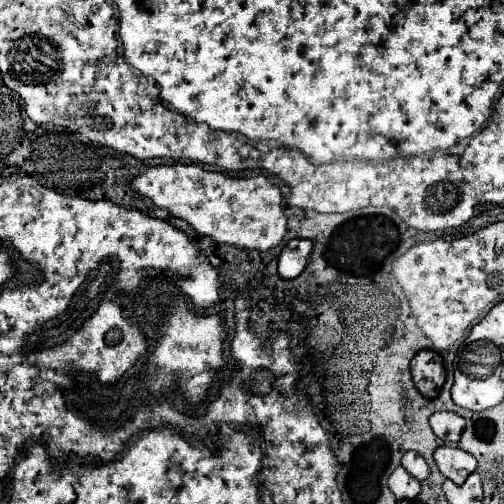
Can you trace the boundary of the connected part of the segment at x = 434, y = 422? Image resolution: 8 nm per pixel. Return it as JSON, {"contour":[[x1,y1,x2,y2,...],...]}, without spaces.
{"contour":[[435,412,429,418,429,424,445,444,457,444,465,428,465,418,455,412]]}

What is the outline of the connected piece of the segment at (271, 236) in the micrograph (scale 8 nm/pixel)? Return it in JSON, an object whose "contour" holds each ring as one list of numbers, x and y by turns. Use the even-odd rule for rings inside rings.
{"contour":[[163,164,151,166,147,172,135,176,135,180,131,180,131,190,151,198,155,206,169,210,173,216,189,222,201,236,211,236,219,244,231,244,249,250,271,250,279,246,287,234,287,216,283,212,281,188,271,184,263,174,253,178,231,178,221,172,203,170,197,164]]}

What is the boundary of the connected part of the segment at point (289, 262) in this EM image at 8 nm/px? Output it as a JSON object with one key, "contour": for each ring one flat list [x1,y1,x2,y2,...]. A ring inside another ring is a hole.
{"contour":[[291,240,279,256,279,274,287,280,297,278,311,260,311,240]]}

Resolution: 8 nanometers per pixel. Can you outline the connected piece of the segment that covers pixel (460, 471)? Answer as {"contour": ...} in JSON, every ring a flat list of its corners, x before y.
{"contour":[[457,446,437,448,435,450,435,462,437,462,441,474,445,478,451,478,455,484,463,484,465,478,471,472,475,472,475,466,477,466,477,460,469,452,461,450]]}

